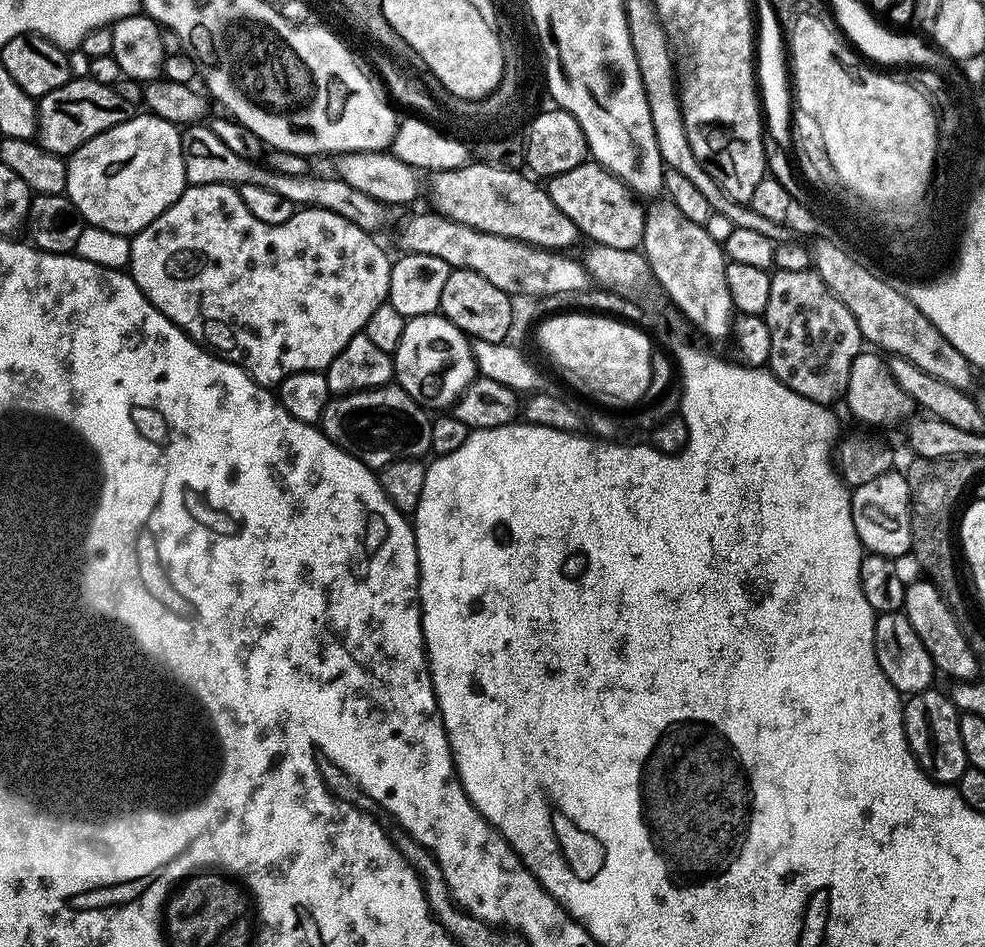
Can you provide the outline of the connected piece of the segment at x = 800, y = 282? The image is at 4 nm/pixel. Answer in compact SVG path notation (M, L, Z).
M776 270L771 273L770 302L764 321L770 330L767 367L790 390L825 406L845 395L851 363L862 350L862 337L854 314L822 282L815 270Z

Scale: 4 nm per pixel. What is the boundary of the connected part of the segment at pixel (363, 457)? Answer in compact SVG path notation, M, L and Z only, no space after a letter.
M389 382L380 388L360 388L356 392L333 395L322 410L318 424L324 435L329 436L339 448L344 448L351 456L358 457L367 468L379 470L390 462L407 456L427 457L432 452L432 421L433 417L425 405L414 399L406 389Z

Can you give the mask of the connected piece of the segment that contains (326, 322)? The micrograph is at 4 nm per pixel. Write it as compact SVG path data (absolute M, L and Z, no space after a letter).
M194 184L185 187L174 203L165 210L161 216L154 218L150 226L146 226L141 232L131 237L130 258L128 259L127 271L132 280L146 294L146 298L170 322L174 322L184 331L187 336L192 337L198 344L207 346L217 356L231 360L245 368L258 384L265 386L279 385L280 381L291 372L302 370L314 370L319 372L327 369L330 362L344 347L350 338L363 333L366 322L370 322L370 314L378 310L378 306L386 303L388 298L388 287L390 286L390 270L392 260L390 256L380 249L377 237L371 232L364 231L354 222L342 218L325 208L301 207L286 222L281 224L267 224L258 222L250 210L246 210L246 202L242 202L239 191L230 184Z

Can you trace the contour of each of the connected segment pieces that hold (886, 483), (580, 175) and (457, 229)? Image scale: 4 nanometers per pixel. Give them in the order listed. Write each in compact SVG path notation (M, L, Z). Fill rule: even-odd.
M891 470L856 486L852 492L852 517L860 543L871 555L907 557L912 550L912 499L907 475Z
M585 162L551 177L547 181L548 196L574 222L574 226L585 237L589 236L596 244L608 247L639 249L643 238L645 209L640 204L631 188L610 174L601 164Z
M434 210L427 211L412 217L401 230L398 242L403 251L434 254L451 264L453 269L472 269L476 273L481 273L487 281L509 295L528 294L535 298L543 298L542 296L578 292L591 283L592 279L584 267L583 261L568 256L569 253L555 249L537 248L524 241L514 241L506 236L490 234L488 231L466 226L465 223L458 223L457 220L452 220Z

